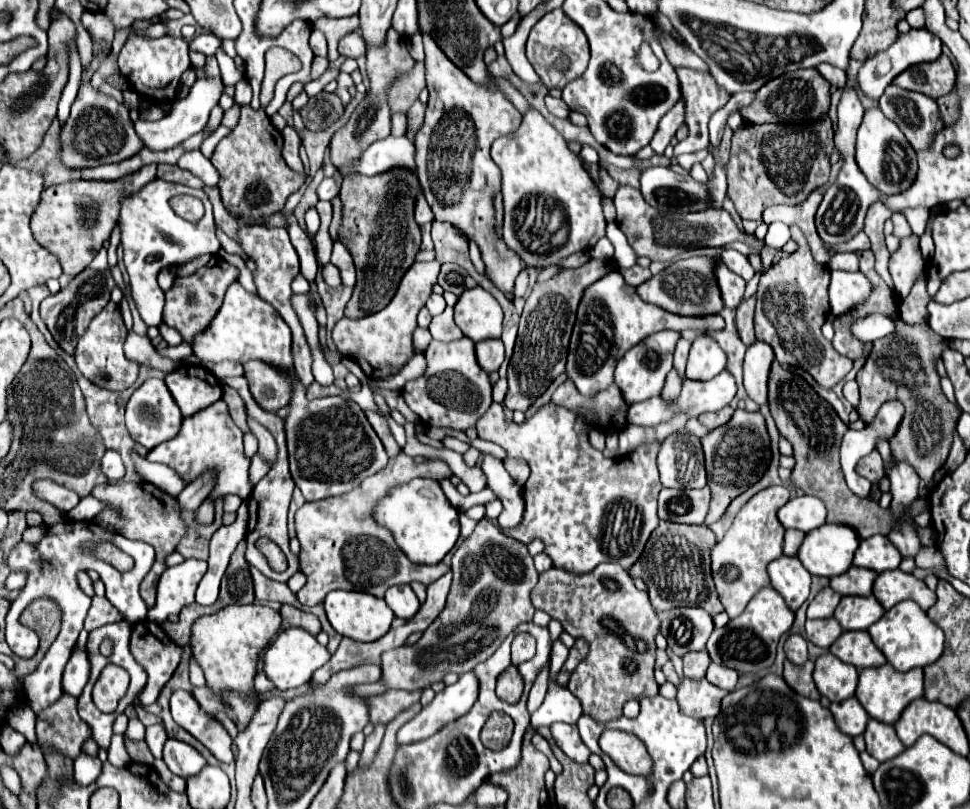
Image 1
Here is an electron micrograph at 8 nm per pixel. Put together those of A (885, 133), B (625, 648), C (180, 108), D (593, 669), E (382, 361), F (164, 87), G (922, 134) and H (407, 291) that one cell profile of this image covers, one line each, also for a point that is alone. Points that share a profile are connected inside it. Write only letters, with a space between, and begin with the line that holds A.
A
B D
C
E H
F
G

